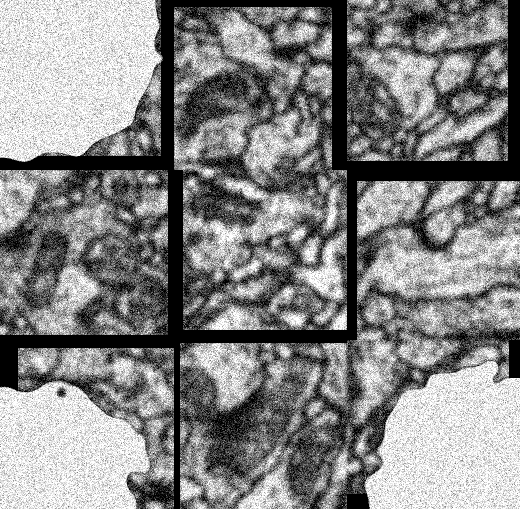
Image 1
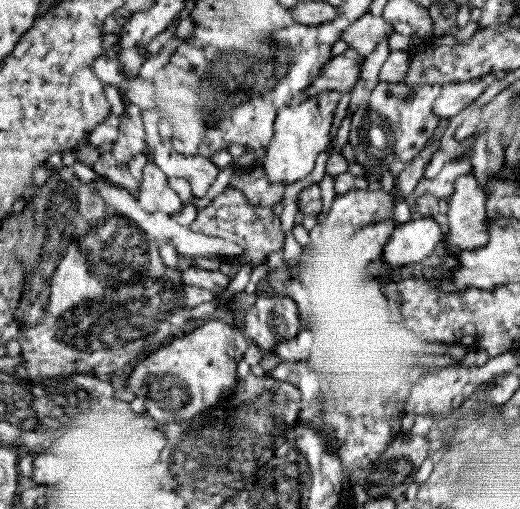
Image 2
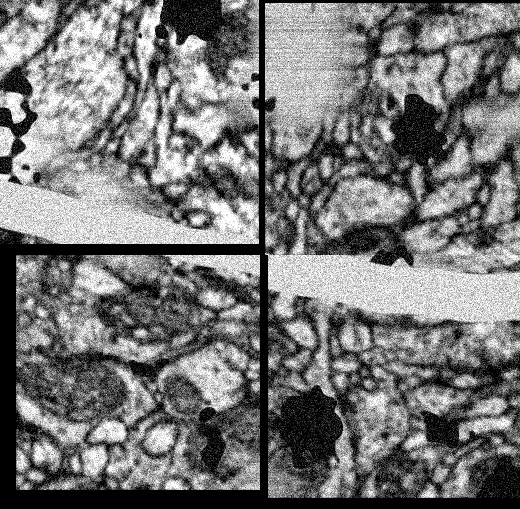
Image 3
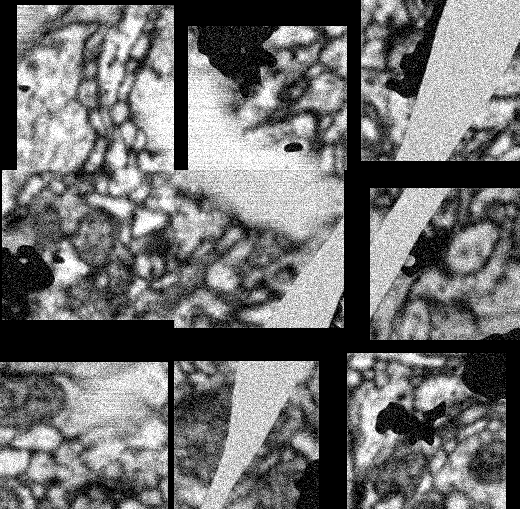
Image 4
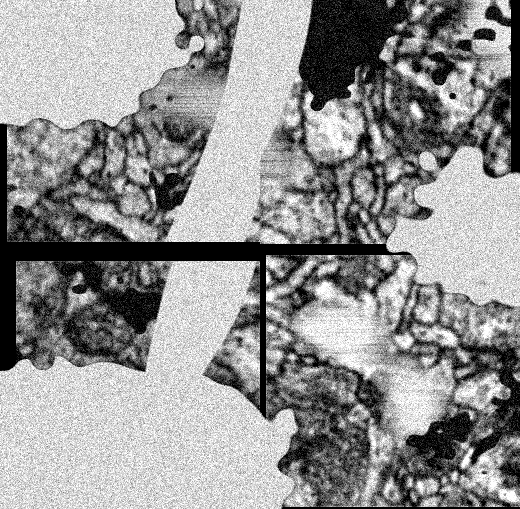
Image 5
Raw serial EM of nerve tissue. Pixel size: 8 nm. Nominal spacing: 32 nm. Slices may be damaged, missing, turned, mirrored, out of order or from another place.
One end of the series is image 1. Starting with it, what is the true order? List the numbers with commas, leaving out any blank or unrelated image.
1, 3, 4, 2, 5

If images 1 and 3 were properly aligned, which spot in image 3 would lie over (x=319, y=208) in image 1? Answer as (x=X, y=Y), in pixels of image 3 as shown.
(x=292, y=230)

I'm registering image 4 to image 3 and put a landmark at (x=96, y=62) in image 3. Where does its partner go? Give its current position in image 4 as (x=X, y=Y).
(x=59, y=108)

